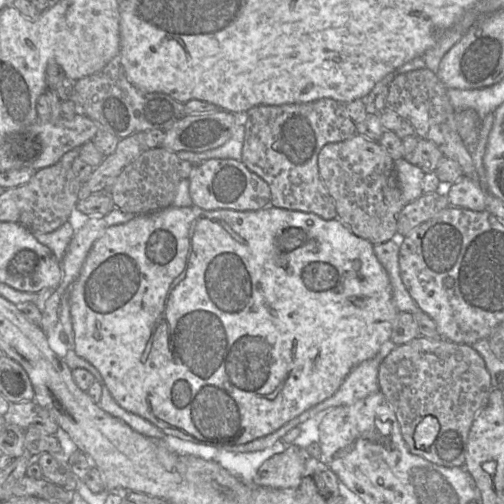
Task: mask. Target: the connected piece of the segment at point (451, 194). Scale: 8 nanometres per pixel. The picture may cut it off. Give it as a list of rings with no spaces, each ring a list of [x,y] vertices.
[[[462,176],[453,184],[442,184],[436,192],[446,195],[450,206],[462,207],[472,211],[486,210],[486,190],[479,182]]]

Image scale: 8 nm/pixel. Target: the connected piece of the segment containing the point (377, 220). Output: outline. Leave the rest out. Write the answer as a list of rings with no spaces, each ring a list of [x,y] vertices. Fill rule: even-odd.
[[[356,133],[353,137],[328,143],[318,155],[320,178],[334,199],[337,219],[356,236],[371,244],[382,244],[397,232],[398,216],[405,204],[394,160],[378,143]]]

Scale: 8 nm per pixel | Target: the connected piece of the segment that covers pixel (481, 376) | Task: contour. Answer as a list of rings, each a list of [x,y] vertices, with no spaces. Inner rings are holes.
[[[417,337],[395,346],[379,366],[378,384],[392,406],[402,436],[413,454],[440,466],[465,466],[470,429],[493,389],[485,361],[471,345]],[[426,415],[438,419],[440,431],[435,442],[423,450],[416,447],[414,432]]]

